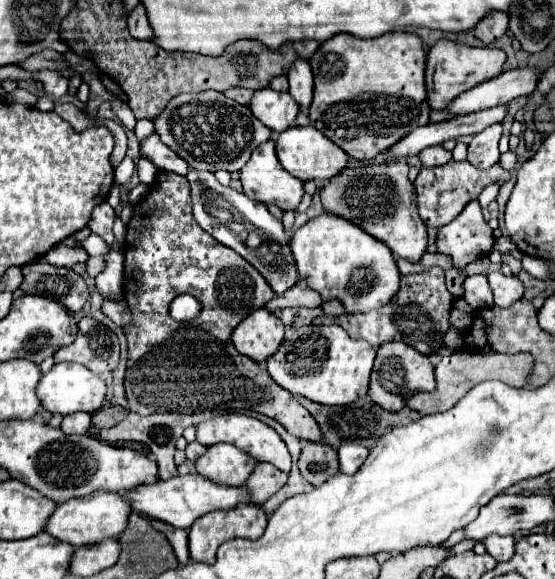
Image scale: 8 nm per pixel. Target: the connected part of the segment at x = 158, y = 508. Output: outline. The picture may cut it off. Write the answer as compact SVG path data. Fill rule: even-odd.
M177 475L167 481L155 481L153 485L143 485L137 487L135 491L129 491L127 501L131 503L133 511L145 515L145 517L157 517L159 521L165 521L169 525L177 525L181 529L187 529L195 523L205 513L211 511L229 511L235 509L239 503L253 503L251 493L247 487L229 487L229 485L219 485L211 479L205 479L201 475Z

